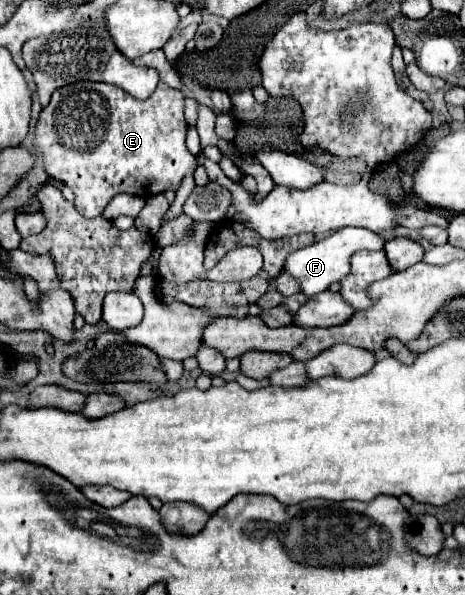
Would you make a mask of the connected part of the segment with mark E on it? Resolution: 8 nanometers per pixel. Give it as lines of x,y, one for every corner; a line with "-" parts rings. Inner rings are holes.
75,82
53,92
51,102
43,108
35,126
33,144
43,156
45,172
67,184
75,192
75,208
85,218
95,218
105,210
115,194
133,194
149,198
167,190
177,192
183,178
197,168
195,156
185,146
187,124
183,118
183,94
165,82
147,100
123,94
121,88
103,82

